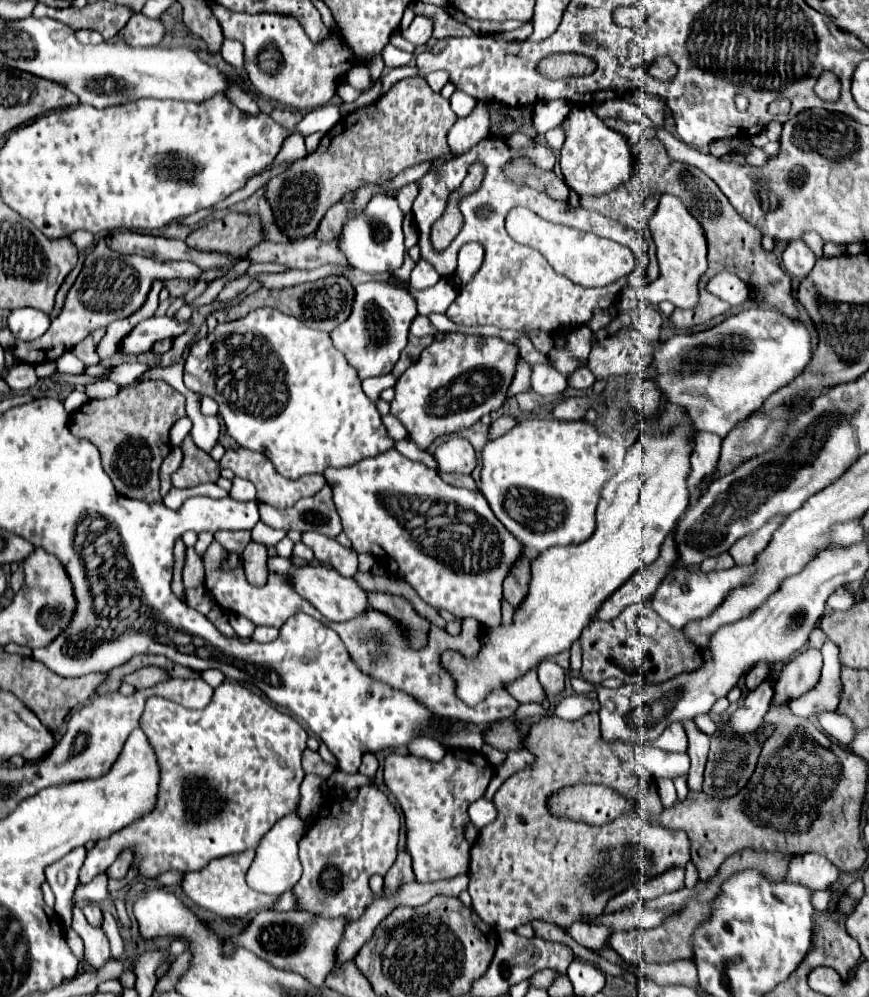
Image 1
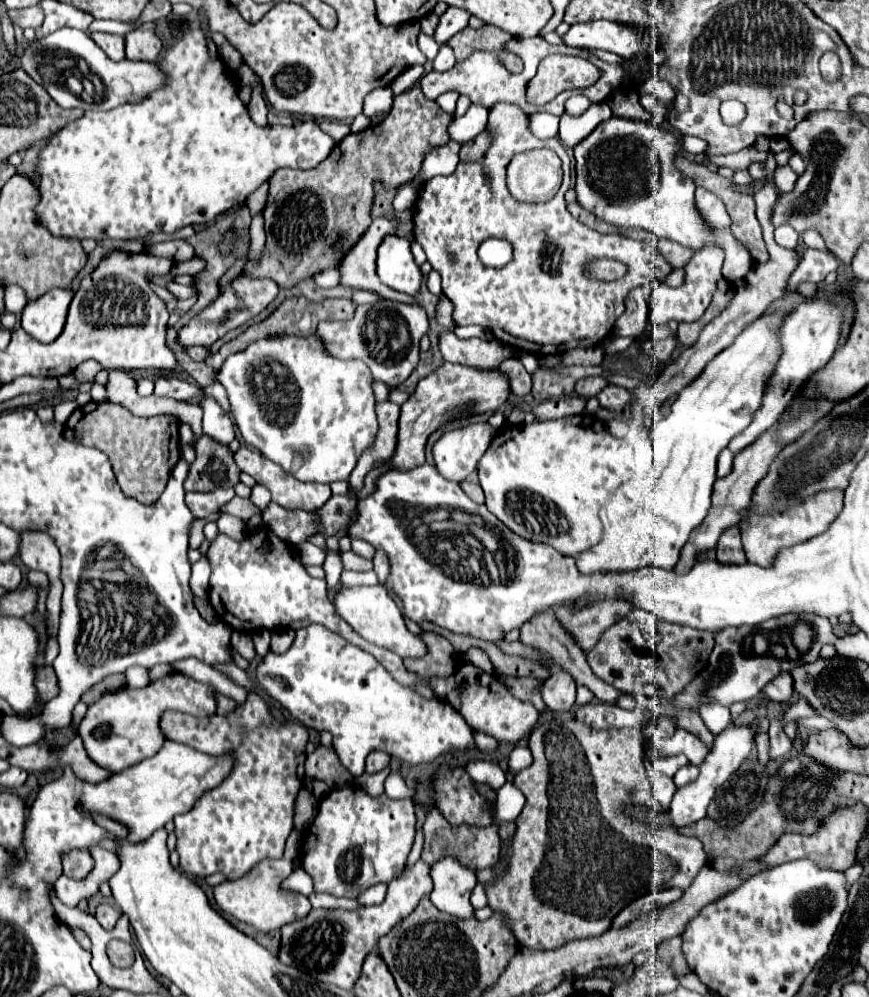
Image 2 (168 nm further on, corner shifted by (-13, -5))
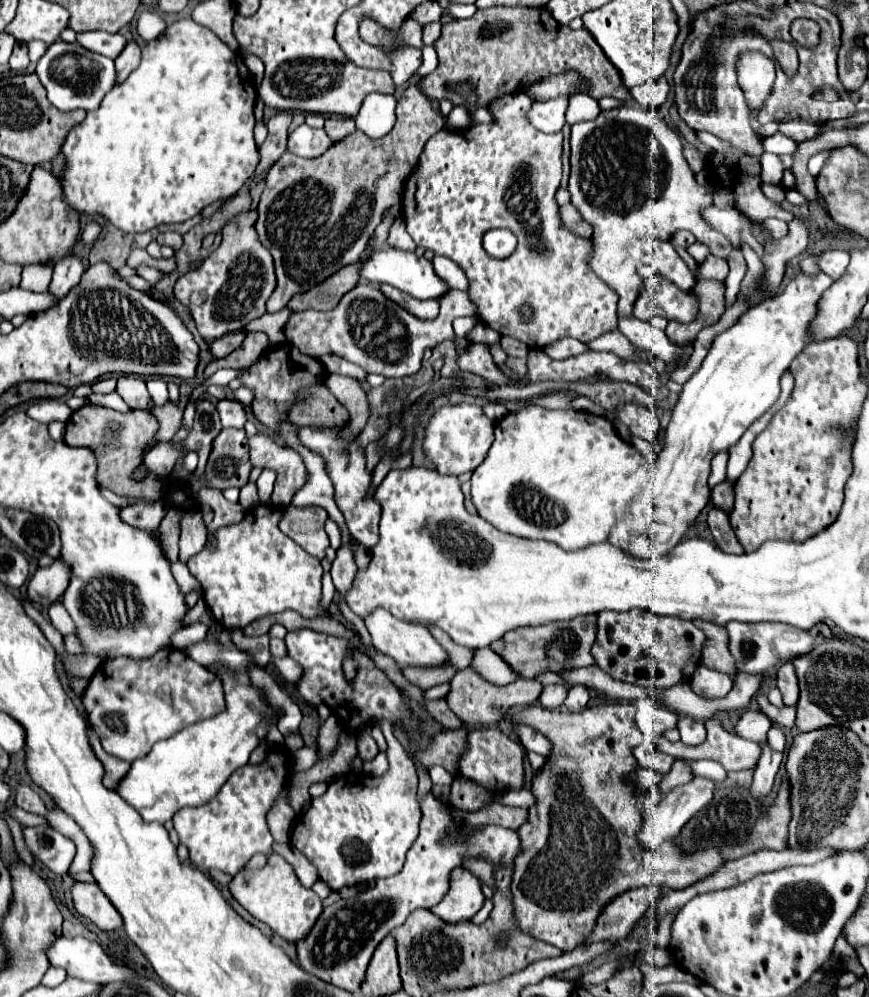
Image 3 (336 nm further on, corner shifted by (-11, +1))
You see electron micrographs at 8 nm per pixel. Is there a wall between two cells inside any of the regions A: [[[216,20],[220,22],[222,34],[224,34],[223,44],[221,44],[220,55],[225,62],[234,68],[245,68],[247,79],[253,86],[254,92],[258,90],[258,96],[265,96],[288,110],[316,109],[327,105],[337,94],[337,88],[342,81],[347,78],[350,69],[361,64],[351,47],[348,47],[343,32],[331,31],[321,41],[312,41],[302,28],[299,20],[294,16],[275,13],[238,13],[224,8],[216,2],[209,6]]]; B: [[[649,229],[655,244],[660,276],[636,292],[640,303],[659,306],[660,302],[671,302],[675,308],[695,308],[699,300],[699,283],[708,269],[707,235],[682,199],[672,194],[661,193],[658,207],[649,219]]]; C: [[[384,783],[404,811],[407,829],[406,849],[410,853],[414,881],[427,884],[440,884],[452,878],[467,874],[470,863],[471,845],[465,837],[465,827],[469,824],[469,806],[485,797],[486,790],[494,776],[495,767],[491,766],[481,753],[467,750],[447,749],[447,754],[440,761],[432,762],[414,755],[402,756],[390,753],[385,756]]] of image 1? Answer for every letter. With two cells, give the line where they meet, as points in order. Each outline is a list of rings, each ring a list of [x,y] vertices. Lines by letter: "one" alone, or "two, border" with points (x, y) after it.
A: two, border (224, 39), (235, 39), (243, 46), (244, 67)
B: one
C: one

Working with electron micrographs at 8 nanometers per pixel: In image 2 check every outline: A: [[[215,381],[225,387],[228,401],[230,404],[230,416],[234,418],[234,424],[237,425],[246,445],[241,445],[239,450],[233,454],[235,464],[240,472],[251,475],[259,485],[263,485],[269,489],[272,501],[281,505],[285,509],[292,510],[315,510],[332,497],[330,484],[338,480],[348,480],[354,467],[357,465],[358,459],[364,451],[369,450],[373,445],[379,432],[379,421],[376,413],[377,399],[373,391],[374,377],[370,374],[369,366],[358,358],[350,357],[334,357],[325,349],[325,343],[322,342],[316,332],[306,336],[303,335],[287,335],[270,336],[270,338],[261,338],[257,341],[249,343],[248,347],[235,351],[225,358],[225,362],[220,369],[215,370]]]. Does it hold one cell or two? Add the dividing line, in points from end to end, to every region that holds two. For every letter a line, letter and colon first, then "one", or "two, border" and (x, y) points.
A: two, border (246, 444), (254, 446), (288, 474), (299, 480), (327, 482), (329, 484)

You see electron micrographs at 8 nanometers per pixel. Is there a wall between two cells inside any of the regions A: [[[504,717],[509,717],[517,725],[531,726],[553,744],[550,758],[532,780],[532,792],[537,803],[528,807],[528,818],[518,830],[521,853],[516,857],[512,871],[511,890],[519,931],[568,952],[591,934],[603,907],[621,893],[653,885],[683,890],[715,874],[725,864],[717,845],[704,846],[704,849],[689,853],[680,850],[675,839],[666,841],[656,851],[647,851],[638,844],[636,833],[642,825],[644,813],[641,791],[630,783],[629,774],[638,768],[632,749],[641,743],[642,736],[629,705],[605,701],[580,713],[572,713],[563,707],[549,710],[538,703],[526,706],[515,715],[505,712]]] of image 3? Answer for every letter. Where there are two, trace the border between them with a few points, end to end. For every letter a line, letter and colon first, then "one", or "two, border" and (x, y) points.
A: one

